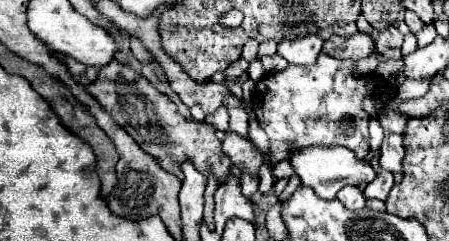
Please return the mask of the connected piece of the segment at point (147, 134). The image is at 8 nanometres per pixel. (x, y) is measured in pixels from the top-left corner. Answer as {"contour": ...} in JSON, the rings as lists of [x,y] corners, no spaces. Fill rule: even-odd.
{"contour":[[[117,59],[109,61],[99,69],[97,81],[87,85],[87,91],[93,93],[93,97],[101,103],[101,107],[115,119],[117,125],[121,125],[135,141],[137,145],[153,155],[159,165],[177,175],[181,179],[179,163],[185,159],[191,159],[197,169],[207,175],[209,169],[219,177],[219,181],[225,179],[225,173],[231,169],[229,157],[221,151],[221,141],[215,137],[215,129],[209,123],[195,123],[187,121],[175,107],[175,103],[159,93],[141,73],[137,73],[133,67],[119,63]],[[209,161],[209,163],[207,163]]]}

